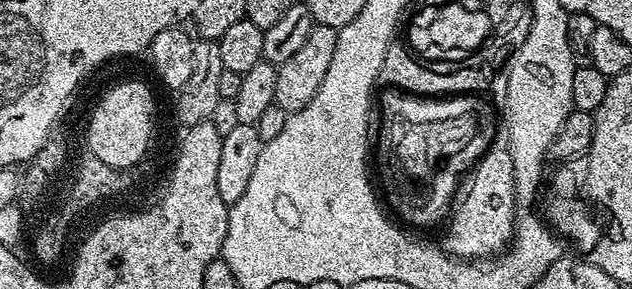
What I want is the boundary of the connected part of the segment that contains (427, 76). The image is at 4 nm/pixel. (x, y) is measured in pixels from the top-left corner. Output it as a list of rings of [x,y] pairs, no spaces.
[[[390,45],[378,72],[378,80],[383,86],[401,89],[410,95],[474,95],[482,91],[478,89],[486,89],[493,83],[498,68],[500,73],[511,56],[506,47],[492,45],[492,49],[482,51],[480,57],[474,57],[466,63],[450,63],[450,65],[438,63],[430,67],[414,61],[416,55],[408,55],[400,51],[398,45]]]

